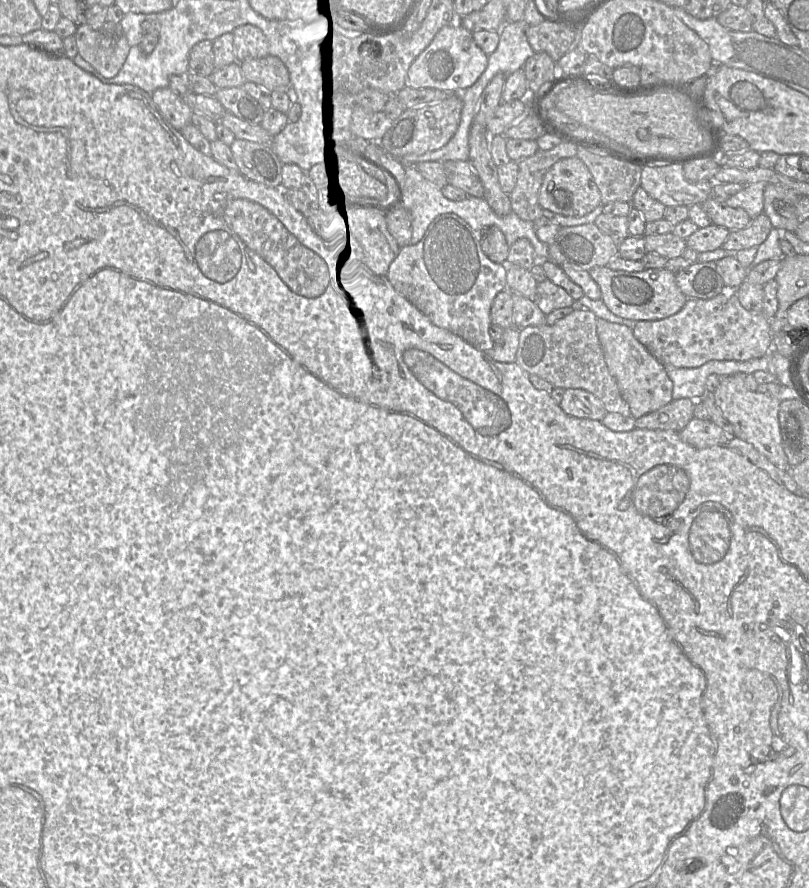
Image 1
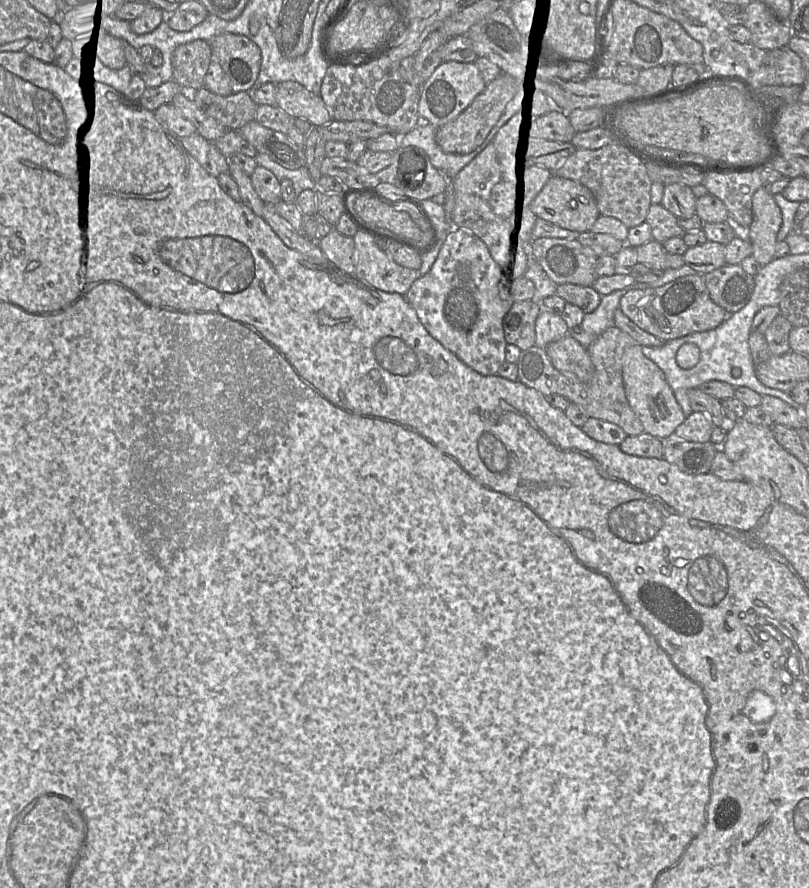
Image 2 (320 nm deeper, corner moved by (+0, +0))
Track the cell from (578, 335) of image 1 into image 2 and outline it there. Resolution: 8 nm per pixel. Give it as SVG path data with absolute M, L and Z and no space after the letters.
M615 326L597 336L586 348L594 367L594 375L587 382L579 381L557 370L545 349L534 345L520 353L517 361L518 380L544 396L561 395L570 403L579 406L589 418L612 422L622 428L627 435L637 436L644 433L644 428L628 403L622 377L623 353L633 344L636 343L631 336Z

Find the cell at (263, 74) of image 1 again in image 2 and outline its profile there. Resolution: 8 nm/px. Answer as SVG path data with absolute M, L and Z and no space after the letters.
M296 81L277 84L276 106L292 117L304 118L314 127L333 120L320 95L307 90Z

